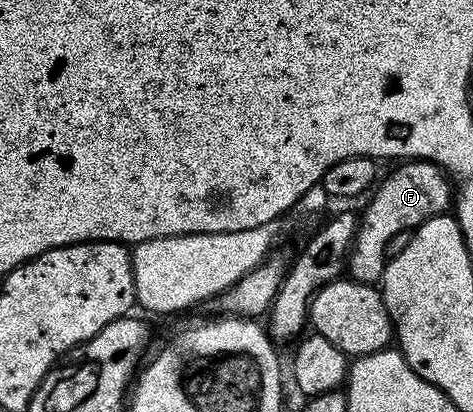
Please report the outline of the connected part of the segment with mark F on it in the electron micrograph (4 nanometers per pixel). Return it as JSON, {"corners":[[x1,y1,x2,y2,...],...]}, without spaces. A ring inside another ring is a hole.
{"corners":[[406,159,395,165,398,166,394,171,387,177,385,174,369,194,370,202,366,210,360,213,358,233,354,236,354,246,350,248,349,276,366,285,381,282,388,262,388,239,392,239,392,235,405,233,411,227,422,225,430,217,445,214,452,205,452,182,439,165,417,159]]}

